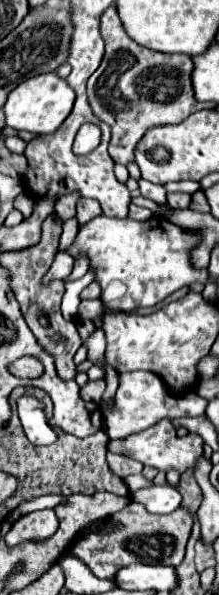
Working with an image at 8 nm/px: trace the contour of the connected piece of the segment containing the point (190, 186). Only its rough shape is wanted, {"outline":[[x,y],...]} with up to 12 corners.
{"outline":[[179,181],[167,183],[165,189],[173,191],[187,191],[193,195],[201,189],[201,183],[195,181]]}

